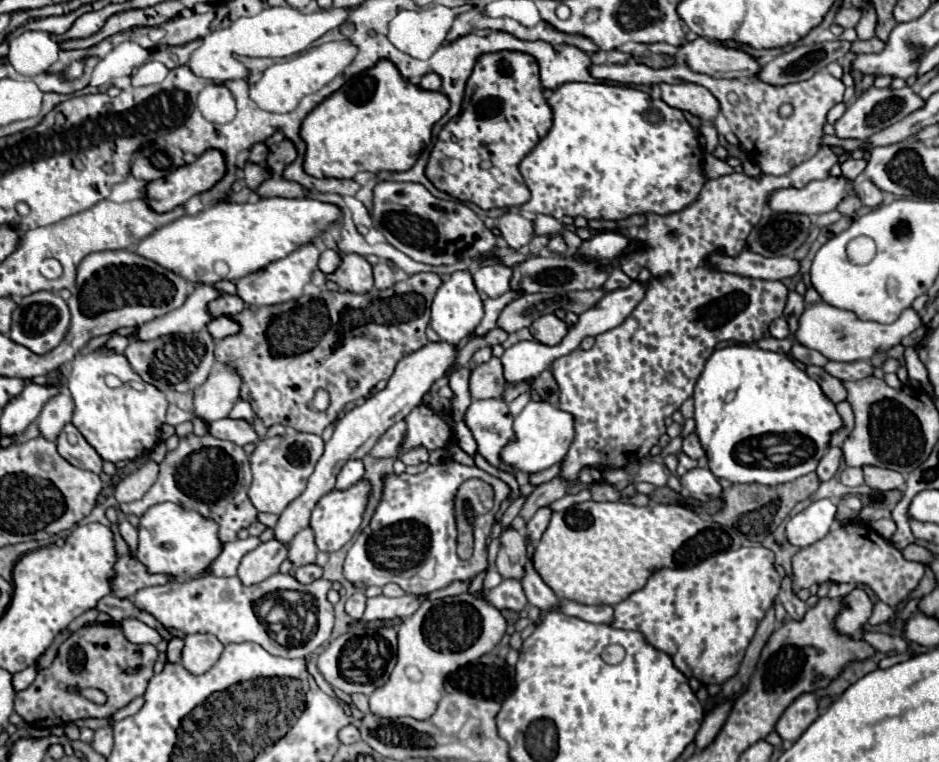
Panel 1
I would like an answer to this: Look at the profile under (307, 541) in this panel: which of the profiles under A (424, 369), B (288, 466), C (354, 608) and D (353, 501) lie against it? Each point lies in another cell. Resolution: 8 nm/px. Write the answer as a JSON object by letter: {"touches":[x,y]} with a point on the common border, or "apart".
{"A":{"touches":[297,533]},"B":"apart","C":"apart","D":{"touches":[313,538]}}

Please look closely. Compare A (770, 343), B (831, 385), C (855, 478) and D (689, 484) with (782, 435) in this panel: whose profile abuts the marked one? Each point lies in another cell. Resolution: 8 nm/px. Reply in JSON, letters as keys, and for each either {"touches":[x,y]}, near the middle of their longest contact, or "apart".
{"A":{"touches":[769,350]},"B":{"touches":[819,386]},"C":"apart","D":{"touches":[713,474]}}

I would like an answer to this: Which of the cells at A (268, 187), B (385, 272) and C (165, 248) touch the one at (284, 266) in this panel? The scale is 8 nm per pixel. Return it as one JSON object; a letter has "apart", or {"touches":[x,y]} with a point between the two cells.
{"A":"apart","B":"apart","C":{"touches":[274,261]}}

